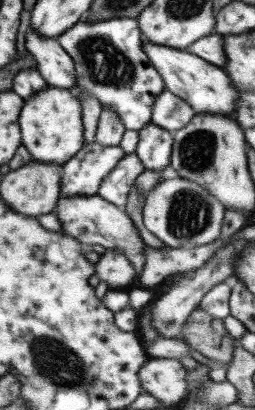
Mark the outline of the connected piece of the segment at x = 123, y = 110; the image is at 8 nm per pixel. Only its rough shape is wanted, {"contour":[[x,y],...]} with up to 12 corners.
{"contour":[[137,18],[81,19],[56,39],[74,93],[127,130],[150,123],[165,83]]}

